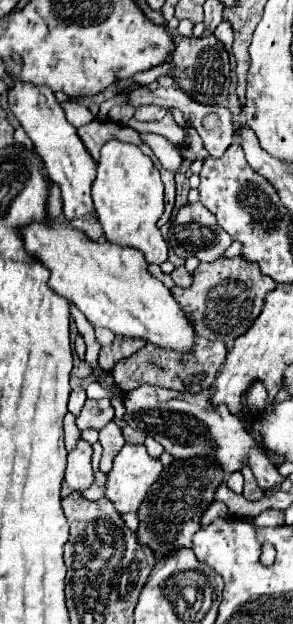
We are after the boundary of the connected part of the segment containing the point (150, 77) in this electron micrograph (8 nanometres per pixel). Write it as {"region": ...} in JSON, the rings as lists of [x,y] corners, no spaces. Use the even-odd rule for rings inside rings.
{"region":[[[165,63],[165,65],[159,65],[159,67],[155,67],[155,69],[149,69],[149,71],[143,71],[143,73],[137,73],[137,75],[133,77],[133,81],[139,83],[139,85],[153,83],[153,81],[157,81],[157,77],[163,75],[163,73],[171,73],[171,63]]]}

